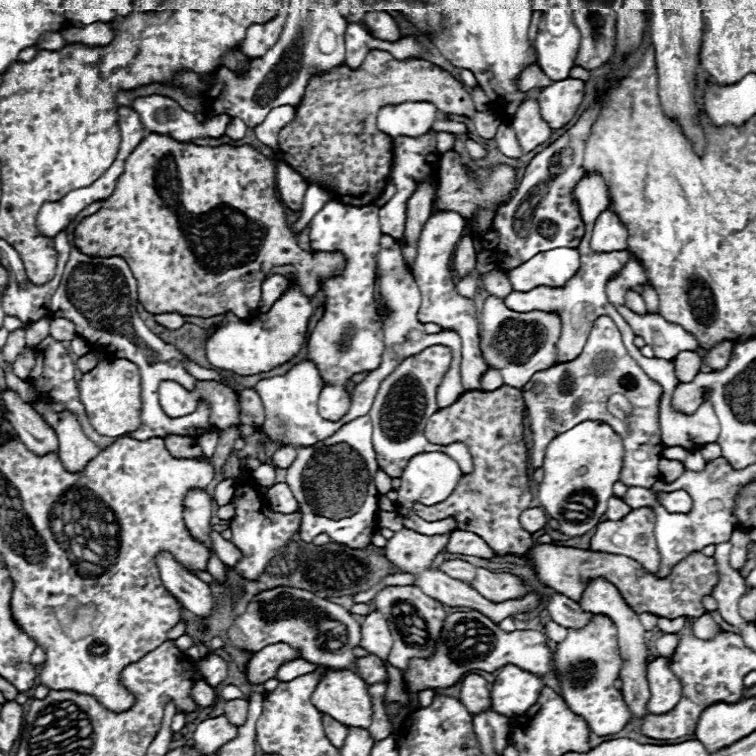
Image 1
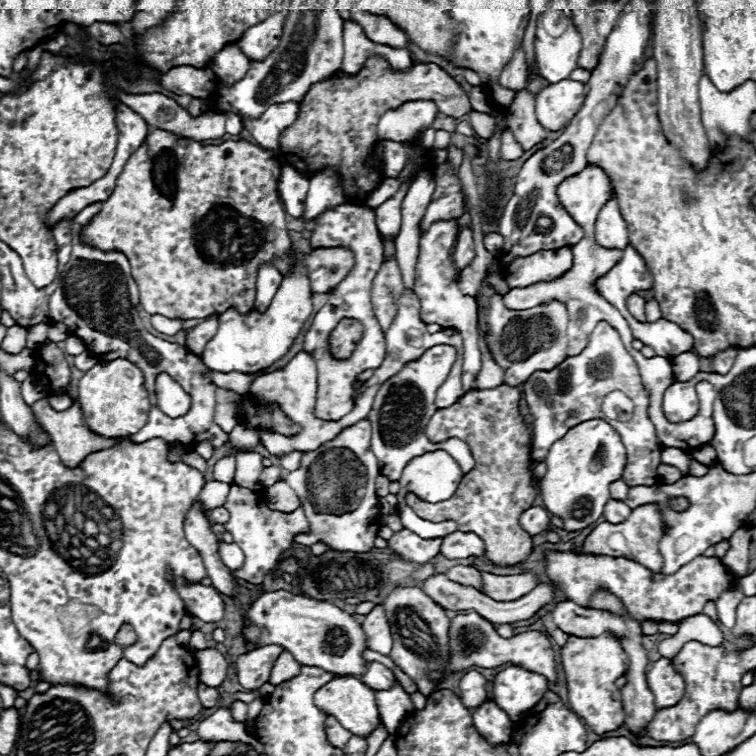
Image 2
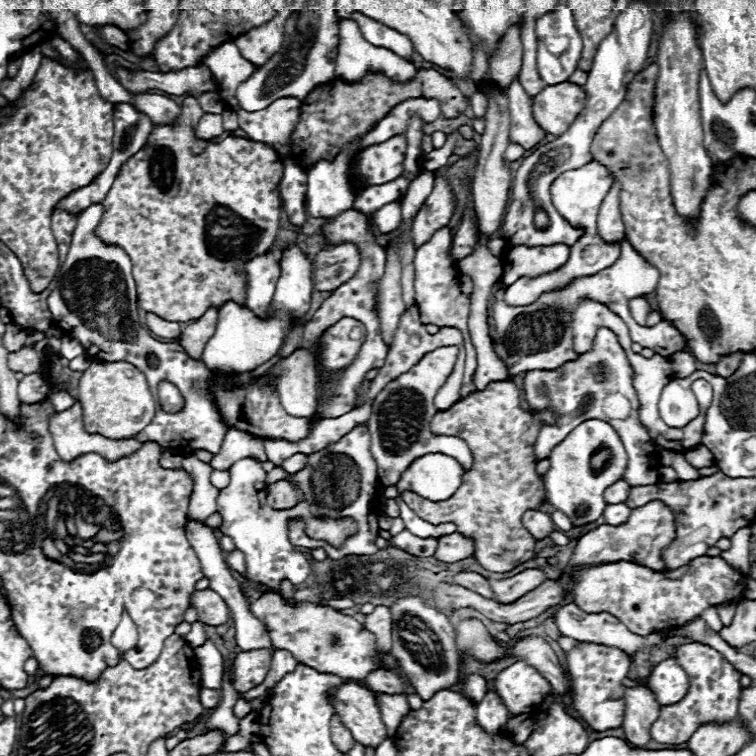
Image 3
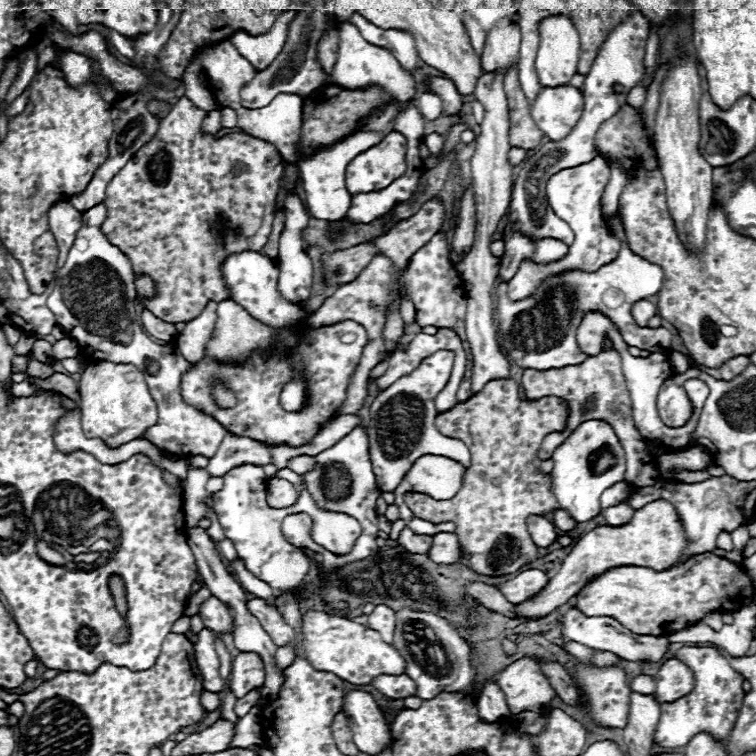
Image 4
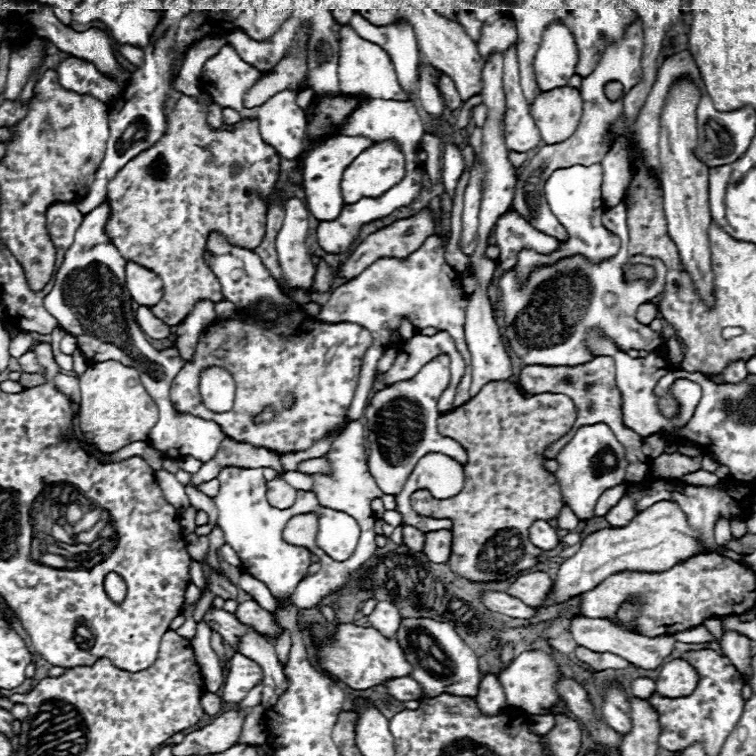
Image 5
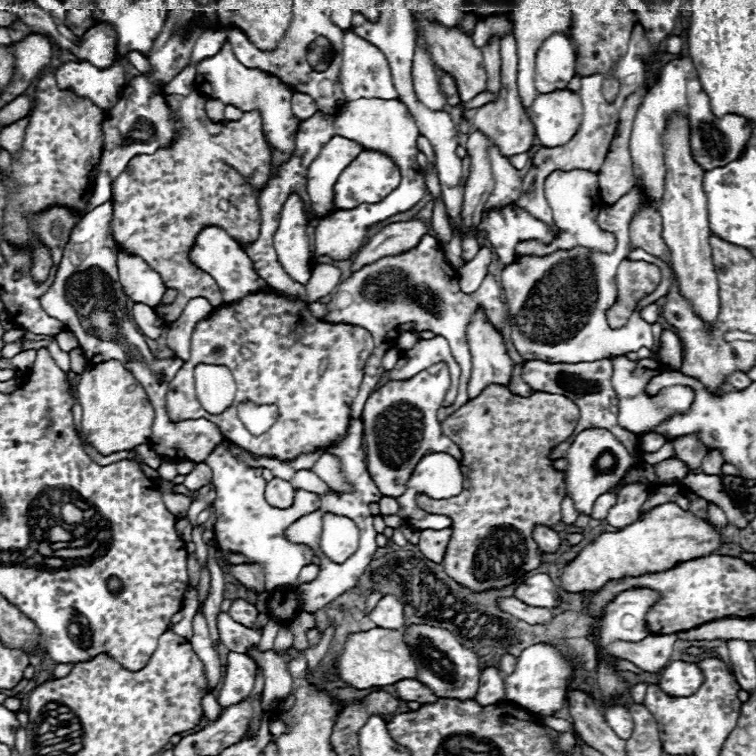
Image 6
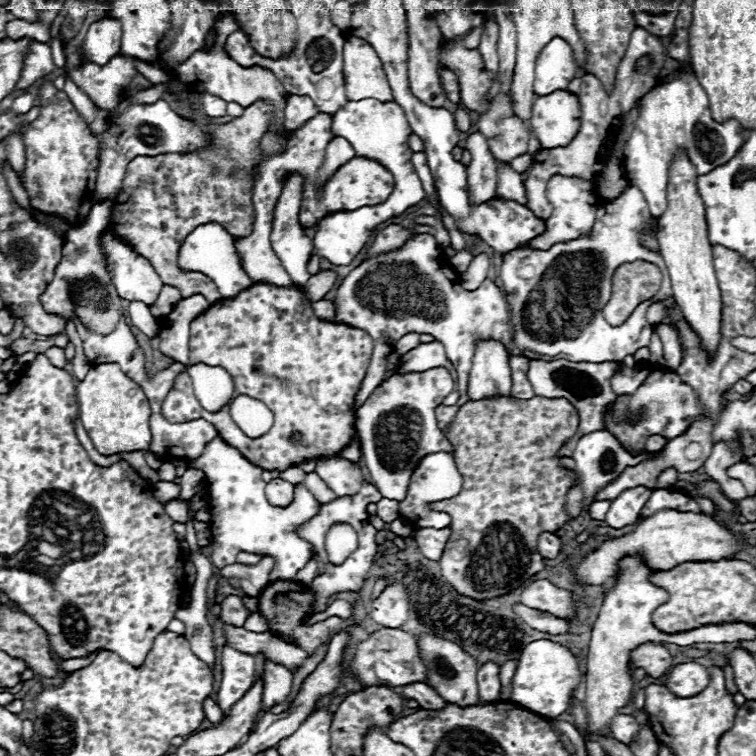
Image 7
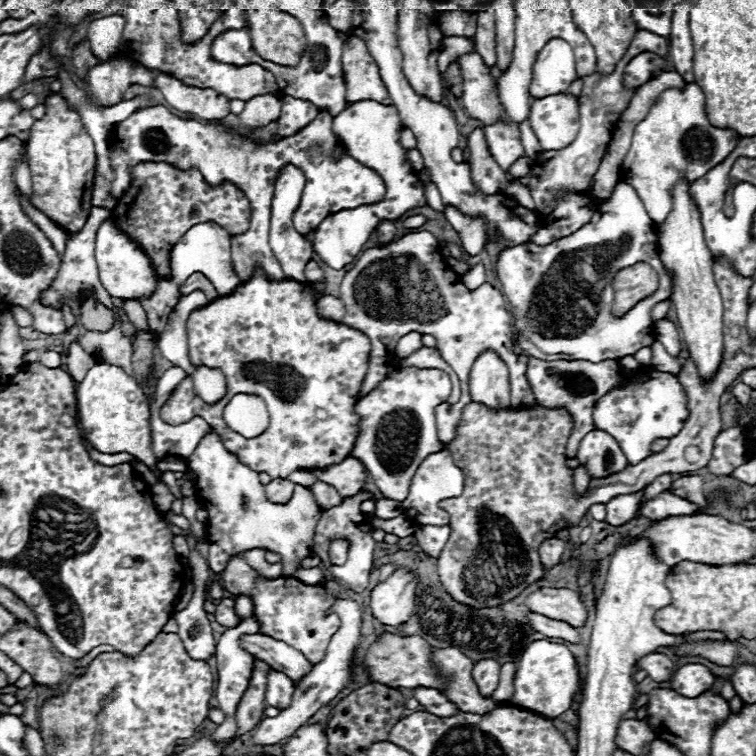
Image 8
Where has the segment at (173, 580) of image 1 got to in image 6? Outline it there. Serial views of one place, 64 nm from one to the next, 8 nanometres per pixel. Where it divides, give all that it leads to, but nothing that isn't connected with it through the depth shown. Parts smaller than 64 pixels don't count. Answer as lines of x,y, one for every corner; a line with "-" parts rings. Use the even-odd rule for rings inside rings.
220,612
218,614
218,630
220,630
222,644
228,650
242,652
242,654
248,652
252,646
258,646
260,638
262,638
260,632
234,622
226,612

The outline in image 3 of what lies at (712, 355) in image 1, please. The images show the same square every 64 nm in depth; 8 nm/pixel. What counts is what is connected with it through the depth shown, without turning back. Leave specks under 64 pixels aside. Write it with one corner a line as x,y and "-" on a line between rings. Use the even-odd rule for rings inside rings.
740,352
730,354
730,356
724,356
724,358
716,364
716,372
718,372
722,378
732,376
732,374
738,370
740,362
742,362
742,354
740,354

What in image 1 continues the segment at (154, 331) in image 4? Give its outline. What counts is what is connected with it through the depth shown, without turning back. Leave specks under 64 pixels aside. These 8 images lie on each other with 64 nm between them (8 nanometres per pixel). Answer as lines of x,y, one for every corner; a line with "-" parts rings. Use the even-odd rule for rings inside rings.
156,314
154,320
168,330
178,330
180,326
184,326
184,316
180,314

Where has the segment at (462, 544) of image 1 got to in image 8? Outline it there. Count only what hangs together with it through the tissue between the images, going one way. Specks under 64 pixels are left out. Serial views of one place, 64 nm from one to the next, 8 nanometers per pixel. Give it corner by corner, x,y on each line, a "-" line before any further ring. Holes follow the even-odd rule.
426,524
426,528
418,528
414,532
414,536
416,536
420,548
426,554
438,558
444,544
446,544
446,540
448,540
448,536
450,536
450,528
448,526
446,528
434,528
432,524

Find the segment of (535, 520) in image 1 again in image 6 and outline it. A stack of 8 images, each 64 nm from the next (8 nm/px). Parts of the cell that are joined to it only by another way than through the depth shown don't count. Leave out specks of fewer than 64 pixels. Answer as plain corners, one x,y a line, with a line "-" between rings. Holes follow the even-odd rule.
538,526
538,528
534,530
534,542
536,542
538,548
540,548
542,552
546,552
546,554
558,552
558,548
560,548
560,544
562,544
560,536
558,536
552,528
546,528
546,526

